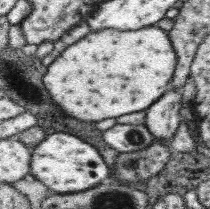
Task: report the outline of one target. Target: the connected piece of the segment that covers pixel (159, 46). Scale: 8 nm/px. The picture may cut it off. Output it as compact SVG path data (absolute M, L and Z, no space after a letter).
M156 26L118 31L99 29L66 47L41 75L45 91L66 115L78 121L102 121L136 113L152 105L168 89L176 54L167 33Z

